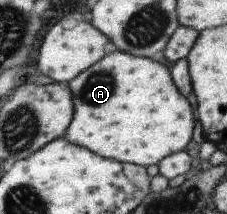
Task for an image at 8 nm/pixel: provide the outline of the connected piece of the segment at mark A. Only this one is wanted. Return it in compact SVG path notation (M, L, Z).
M116 49L83 71L69 85L75 95L76 113L66 137L76 145L116 161L150 167L158 165L169 155L184 151L192 141L197 120L196 104L179 89L172 71L164 63Z

